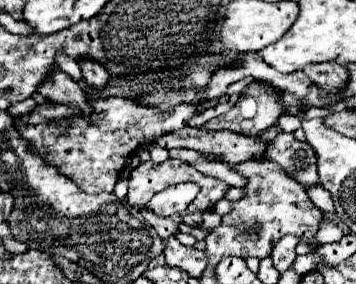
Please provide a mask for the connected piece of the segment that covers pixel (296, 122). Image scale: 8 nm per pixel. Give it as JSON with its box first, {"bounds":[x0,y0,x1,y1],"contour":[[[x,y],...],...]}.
{"bounds":[278,114,301,133],"contour":[[[282,114],[278,119],[278,125],[283,132],[293,133],[301,127],[301,120],[298,117]]]}

